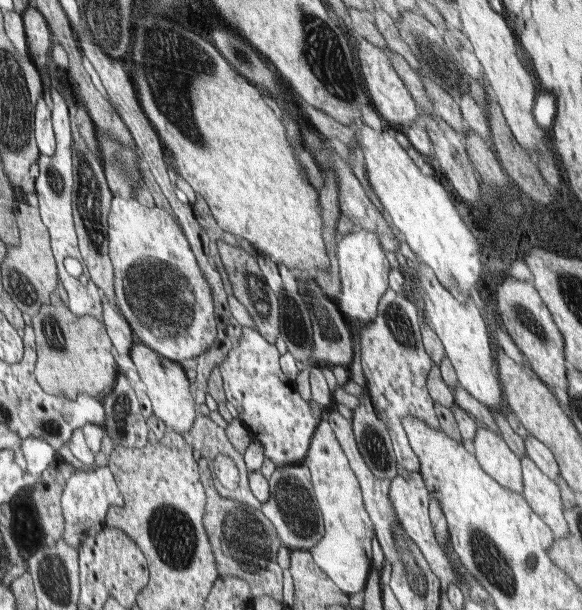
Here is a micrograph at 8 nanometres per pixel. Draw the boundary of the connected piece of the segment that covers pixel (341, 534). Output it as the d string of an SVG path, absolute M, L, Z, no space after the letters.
M326 419L320 422L318 429L315 429L305 462L311 471L314 497L325 526L324 536L309 550L309 553L344 594L365 591L369 572L376 569L376 545L372 545L375 530L364 508L358 478Z

